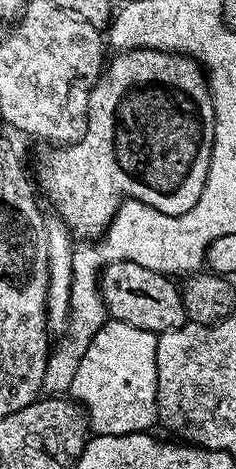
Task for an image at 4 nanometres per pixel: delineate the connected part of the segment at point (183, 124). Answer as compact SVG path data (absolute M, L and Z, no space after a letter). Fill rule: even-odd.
M133 49L132 51L120 51L114 56L116 59L106 64L103 74L99 76L95 86L90 88L91 107L89 106L89 130L83 134L78 143L55 145L51 152L39 163L39 183L47 194L49 202L55 206L54 214L67 226L72 236L79 241L95 241L107 232L107 225L113 221L117 209L125 199L136 199L142 203L148 203L153 209L157 209L162 215L176 217L191 211L193 205L201 197L201 189L205 189L205 181L209 173L209 161L213 153L213 141L215 140L215 110L213 109L213 97L211 85L207 82L207 76L199 62L190 55L176 55L174 51L158 51L157 49Z

